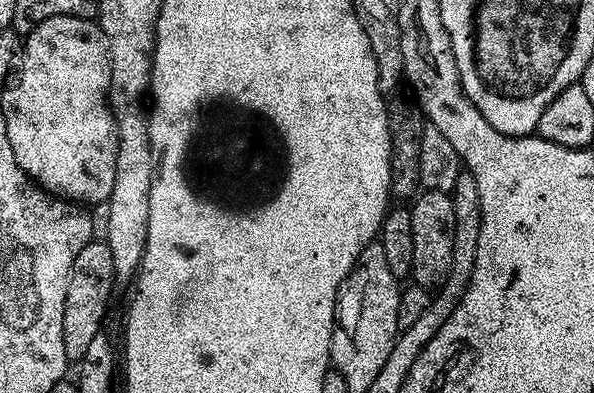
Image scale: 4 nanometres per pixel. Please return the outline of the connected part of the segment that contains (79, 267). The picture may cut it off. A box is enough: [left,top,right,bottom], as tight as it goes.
[63,239,115,363]

